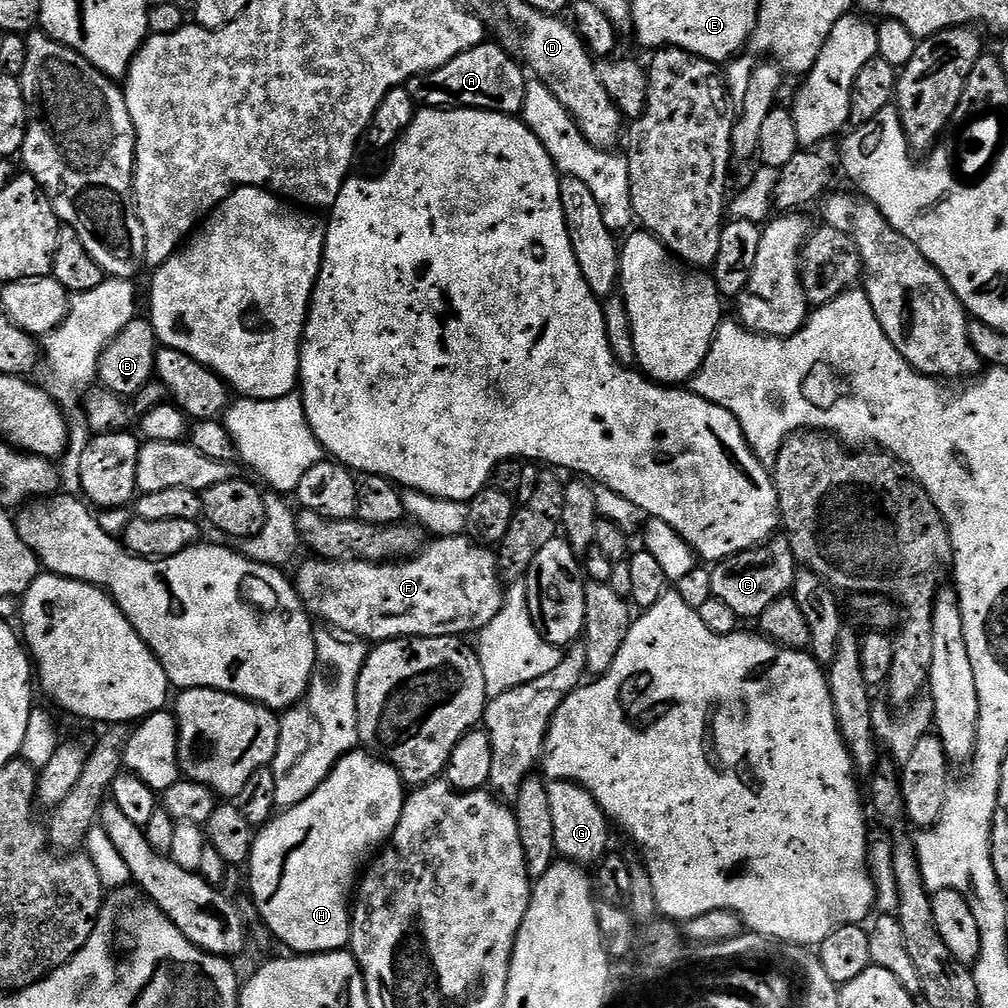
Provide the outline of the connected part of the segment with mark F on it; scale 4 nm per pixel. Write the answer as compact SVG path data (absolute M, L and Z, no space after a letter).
M467 535L442 536L431 541L433 544L421 547L415 556L405 559L403 562L373 562L371 560L322 560L319 558L308 558L304 565L294 575L296 592L300 595L300 601L317 621L325 620L329 629L340 634L347 634L352 638L359 638L364 642L383 642L386 640L398 640L410 636L458 636L463 637L464 632L479 633L485 628L502 610L504 605L505 585L502 583L501 573L498 571L498 556L491 547L473 542Z

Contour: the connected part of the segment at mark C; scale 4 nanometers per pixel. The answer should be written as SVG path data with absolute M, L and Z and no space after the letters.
M773 538L764 541L756 548L713 563L710 571L713 595L710 602L704 603L698 611L702 622L706 622L706 626L714 630L714 634L725 636L737 631L736 616L755 621L762 614L762 610L770 606L770 602L789 595L798 565L794 550L787 538Z

